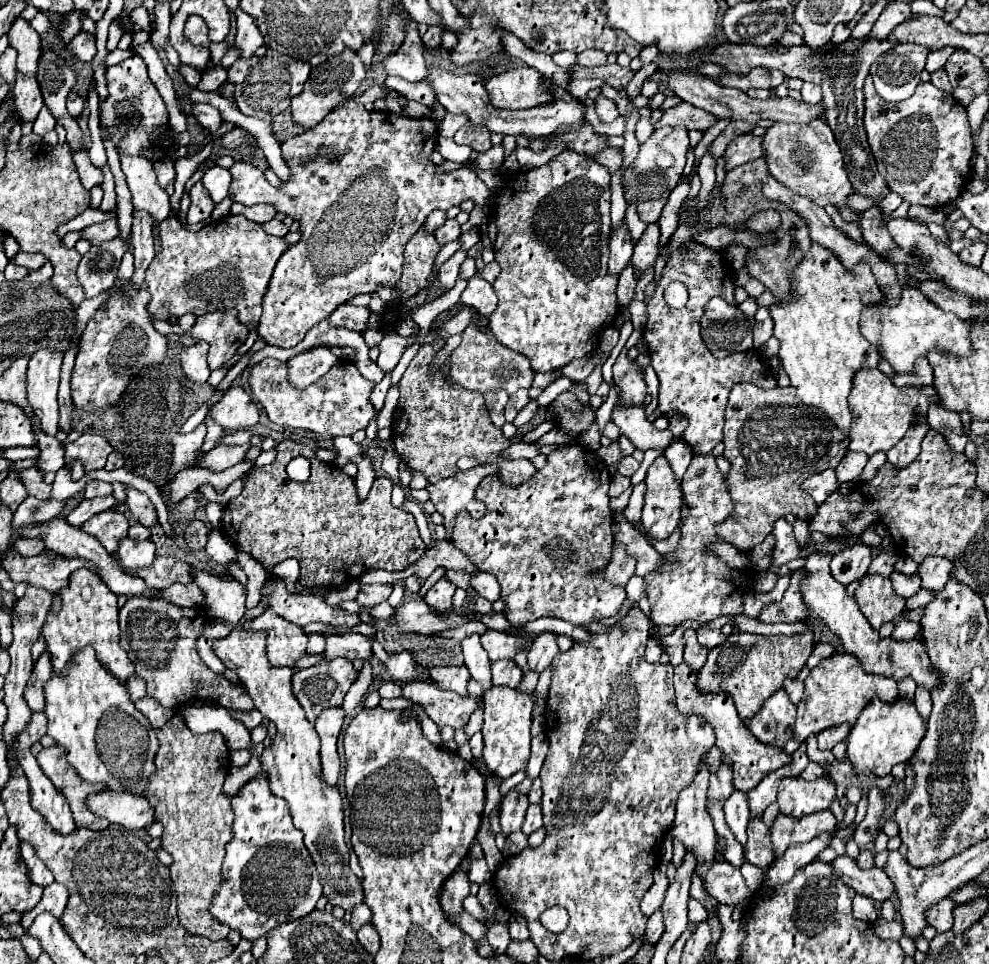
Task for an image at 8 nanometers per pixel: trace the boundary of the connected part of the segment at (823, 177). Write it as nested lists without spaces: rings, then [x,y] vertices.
[[[816,117],[806,125],[776,121],[770,129],[766,129],[764,137],[766,137],[764,155],[768,159],[768,169],[778,183],[786,185],[794,193],[810,199],[820,207],[826,207],[828,203],[832,203],[842,211],[842,217],[846,221],[856,221],[856,211],[846,205],[846,197],[854,191],[844,169],[844,157],[838,149],[832,129],[822,117]]]

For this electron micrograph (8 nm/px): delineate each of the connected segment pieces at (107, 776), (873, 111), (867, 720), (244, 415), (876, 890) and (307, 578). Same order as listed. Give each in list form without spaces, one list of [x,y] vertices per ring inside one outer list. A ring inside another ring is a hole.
[[[92,647],[74,653],[64,675],[54,675],[46,687],[48,735],[64,749],[66,761],[86,783],[104,781],[106,791],[140,795],[154,771],[158,739],[150,721],[130,701],[126,685],[108,673]]]
[[[866,77],[864,83],[864,97],[866,97],[866,113],[864,113],[864,129],[868,135],[868,143],[872,149],[872,155],[878,163],[880,175],[888,181],[890,191],[898,193],[908,203],[918,203],[926,207],[946,207],[954,203],[966,189],[966,185],[972,181],[972,137],[970,137],[970,125],[966,117],[966,107],[956,103],[952,95],[936,89],[932,83],[918,83],[916,93],[900,103],[888,103],[884,101],[876,89],[870,77]]]
[[[898,699],[896,703],[884,703],[884,701],[870,701],[866,709],[860,713],[858,721],[854,723],[850,735],[848,735],[848,751],[846,757],[854,765],[854,769],[860,771],[872,771],[876,777],[884,777],[890,773],[890,769],[898,763],[906,763],[914,751],[918,749],[922,737],[926,733],[926,725],[922,717],[916,711],[916,705]]]
[[[230,387],[226,397],[222,397],[208,415],[228,431],[248,429],[258,423],[258,405],[242,387]]]
[[[838,855],[830,863],[830,867],[856,893],[866,895],[866,897],[870,897],[876,903],[880,903],[884,899],[890,899],[892,893],[894,893],[892,881],[878,867],[874,867],[874,869],[860,869],[858,863],[856,863],[856,859],[852,859],[848,855]]]
[[[286,439],[278,443],[276,451],[278,455],[270,465],[250,471],[242,495],[230,501],[222,513],[222,531],[234,543],[236,549],[246,551],[254,559],[258,559],[264,567],[272,567],[288,557],[294,557],[300,561],[302,567],[300,573],[302,585],[324,587],[324,589],[346,587],[350,581],[358,579],[368,569],[402,571],[422,557],[424,543],[420,539],[414,515],[390,503],[392,481],[388,477],[376,477],[368,497],[360,501],[354,479],[348,477],[340,467],[318,461],[314,449],[308,447],[306,443]],[[298,455],[304,455],[312,463],[310,479],[304,483],[292,481],[286,475],[286,465]]]

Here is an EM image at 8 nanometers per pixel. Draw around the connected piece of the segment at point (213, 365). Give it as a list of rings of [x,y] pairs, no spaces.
[[[216,311],[200,315],[190,329],[190,335],[194,339],[204,339],[210,345],[208,365],[210,369],[218,369],[232,359],[236,349],[246,341],[248,331],[236,315]]]

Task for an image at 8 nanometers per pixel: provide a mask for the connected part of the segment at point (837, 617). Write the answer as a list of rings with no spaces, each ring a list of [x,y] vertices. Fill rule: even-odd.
[[[814,553],[806,559],[804,571],[808,573],[808,579],[802,583],[802,595],[804,595],[806,605],[810,609],[814,609],[814,615],[820,617],[824,621],[824,625],[840,637],[844,649],[848,653],[854,653],[862,661],[862,665],[868,673],[894,677],[896,681],[900,681],[904,677],[912,677],[918,685],[932,691],[934,685],[938,685],[938,673],[934,673],[934,669],[930,669],[930,657],[926,657],[926,645],[922,645],[922,641],[916,641],[916,639],[912,639],[912,641],[894,641],[888,637],[882,639],[870,627],[866,617],[860,613],[854,597],[846,595],[846,587],[838,585],[838,581],[832,577],[830,559],[832,559],[832,555],[822,555],[822,553]]]

